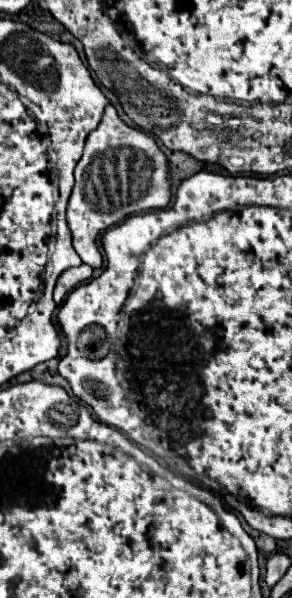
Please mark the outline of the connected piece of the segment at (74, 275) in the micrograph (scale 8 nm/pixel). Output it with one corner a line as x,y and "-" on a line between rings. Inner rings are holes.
82,264
82,266
78,266
78,268
70,268
70,270
62,272
62,276
60,276
58,282
56,282
54,300
56,300
58,304
62,304
62,300
64,300
76,286
80,286
80,284
86,282
86,280
90,280
90,276
92,276
92,268
90,268
88,264

